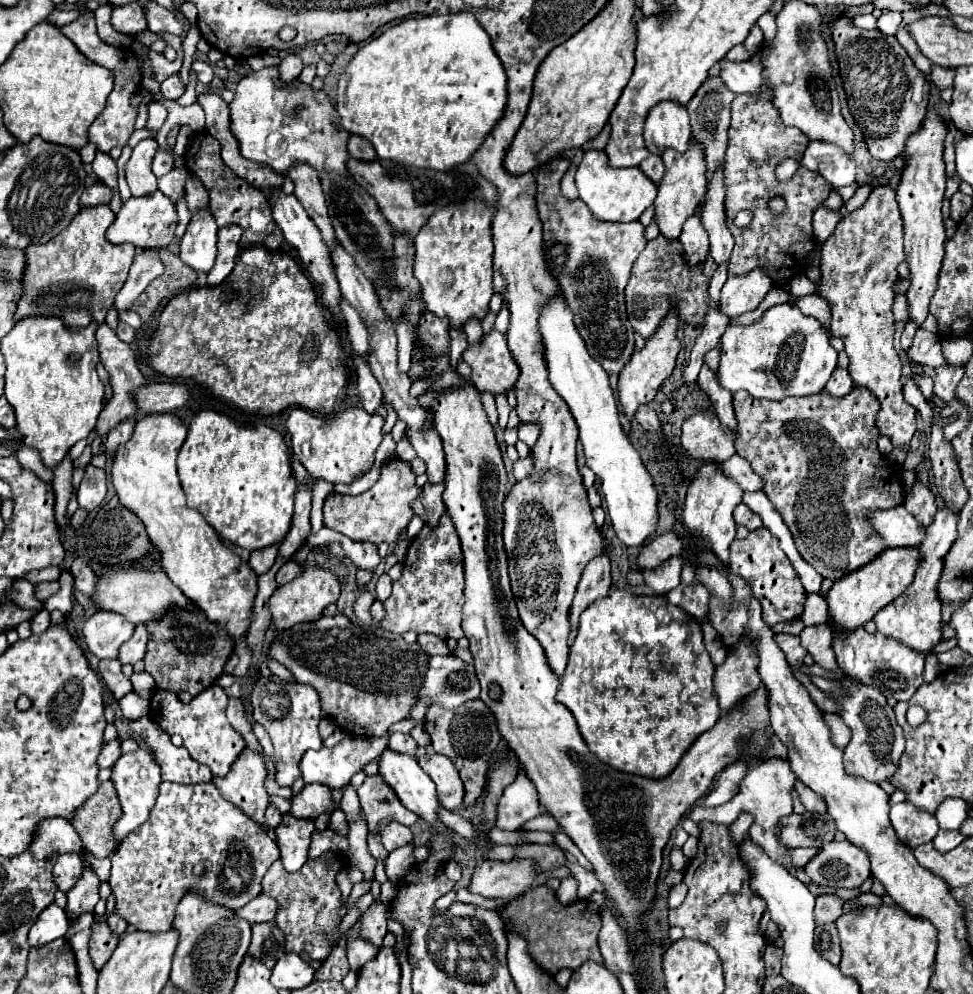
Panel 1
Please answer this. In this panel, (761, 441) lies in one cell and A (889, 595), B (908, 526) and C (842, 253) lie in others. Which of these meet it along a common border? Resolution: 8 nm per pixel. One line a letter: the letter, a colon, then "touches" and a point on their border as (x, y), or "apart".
A: touches (861, 566)
B: touches (873, 526)
C: touches (878, 405)

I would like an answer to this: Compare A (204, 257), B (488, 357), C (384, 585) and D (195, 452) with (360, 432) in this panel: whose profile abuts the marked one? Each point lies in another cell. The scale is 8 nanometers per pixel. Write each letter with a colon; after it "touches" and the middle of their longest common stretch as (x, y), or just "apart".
A: apart
B: apart
C: apart
D: touches (290, 448)

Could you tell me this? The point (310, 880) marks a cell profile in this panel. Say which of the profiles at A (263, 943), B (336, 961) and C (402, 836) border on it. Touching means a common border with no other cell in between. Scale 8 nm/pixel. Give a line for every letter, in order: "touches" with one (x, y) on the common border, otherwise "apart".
A: touches (282, 932)
B: touches (329, 952)
C: apart

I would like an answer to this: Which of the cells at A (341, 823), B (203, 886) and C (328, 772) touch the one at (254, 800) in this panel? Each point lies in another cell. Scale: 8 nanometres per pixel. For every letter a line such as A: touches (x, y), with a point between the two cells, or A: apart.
A: apart
B: touches (234, 805)
C: apart

